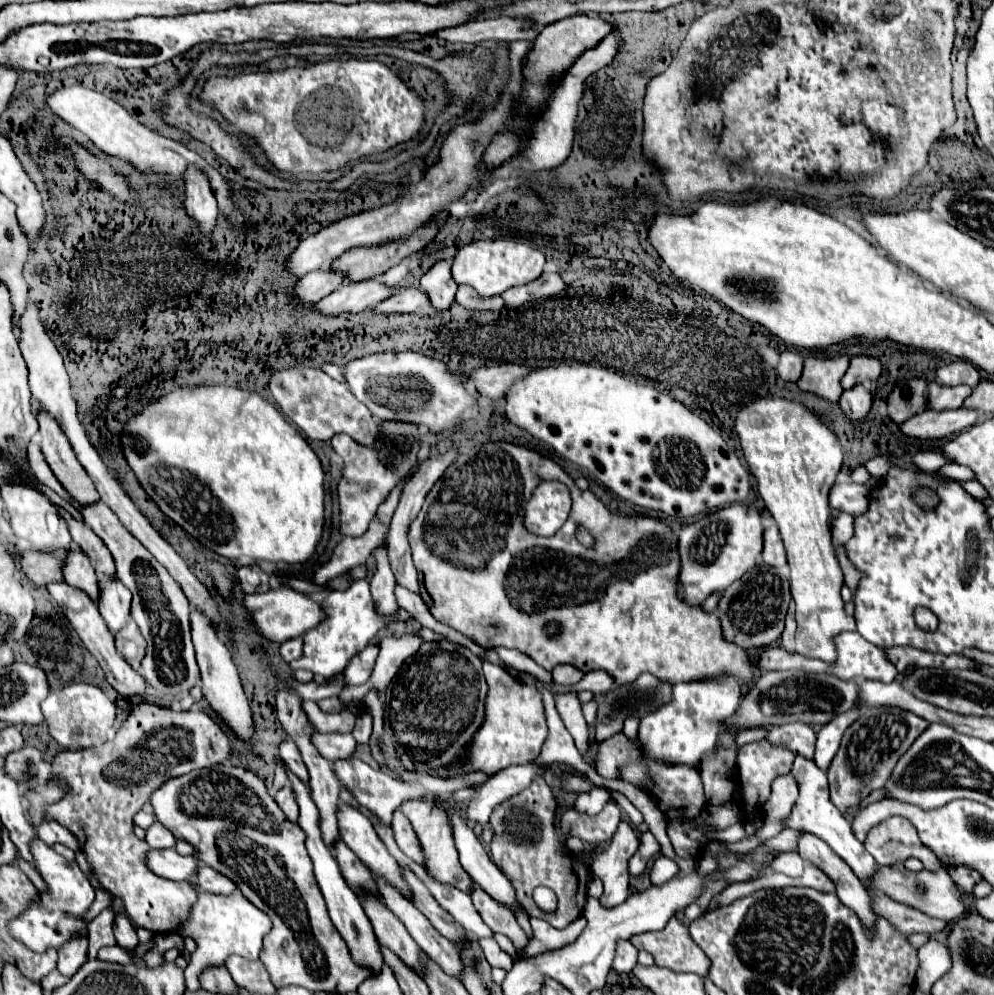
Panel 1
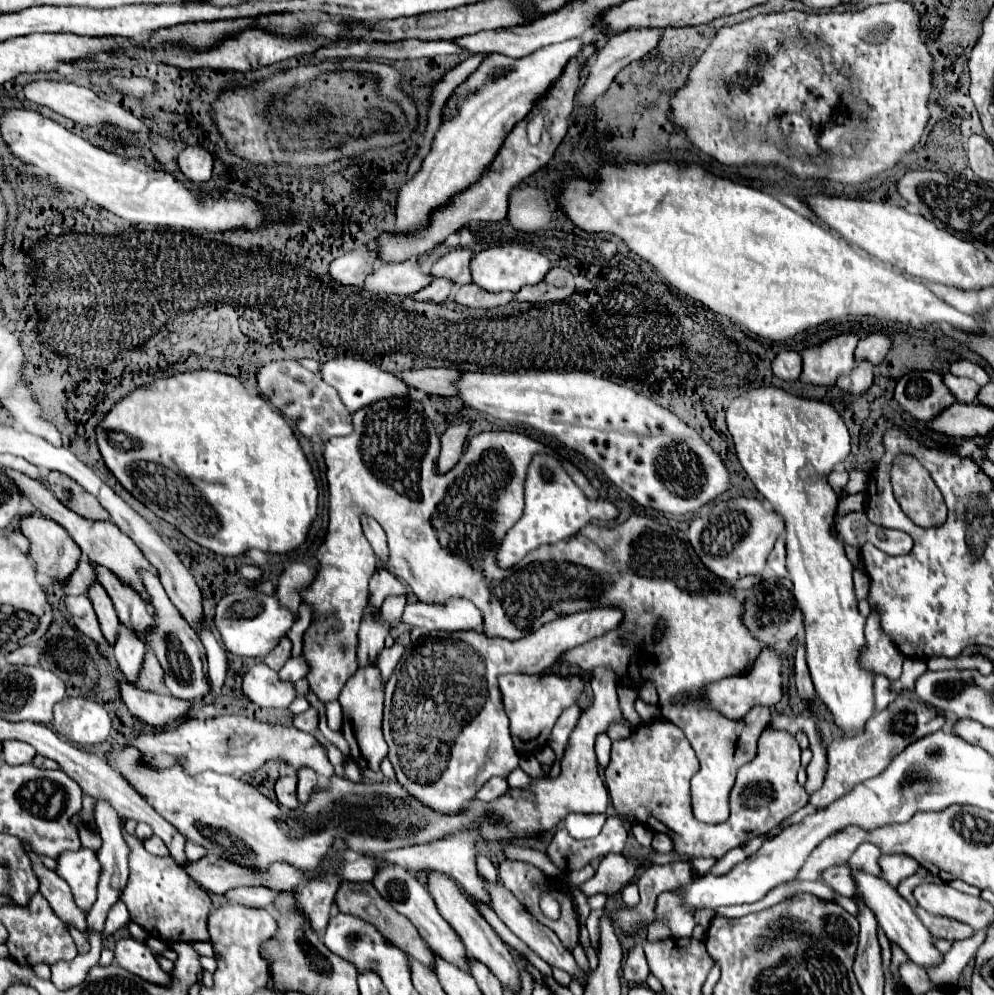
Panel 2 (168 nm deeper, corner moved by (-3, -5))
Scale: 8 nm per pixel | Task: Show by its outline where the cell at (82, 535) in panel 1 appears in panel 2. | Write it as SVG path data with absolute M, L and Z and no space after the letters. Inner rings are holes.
M94 566L94 570L98 570L98 582L114 602L116 614L124 626L136 630L138 634L144 634L144 630L154 626L154 618L150 616L148 606L142 602L140 594L134 594L134 590L130 590L130 586L126 586L126 582L120 578L114 578L110 570L102 570L102 566Z

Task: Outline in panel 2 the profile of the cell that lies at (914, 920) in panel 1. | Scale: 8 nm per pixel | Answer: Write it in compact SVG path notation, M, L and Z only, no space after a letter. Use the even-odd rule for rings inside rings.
M920 906L916 908L918 918L922 920L922 924L930 930L930 934L934 934L934 938L944 938L944 940L962 940L962 938L970 938L974 934L974 930L962 922L950 920L950 918L938 918L928 914L926 910L922 910Z

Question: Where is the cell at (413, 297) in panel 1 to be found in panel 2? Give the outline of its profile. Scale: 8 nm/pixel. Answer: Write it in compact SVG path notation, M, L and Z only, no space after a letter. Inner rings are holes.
M438 278L438 280L432 280L430 286L422 288L412 298L416 298L416 302L444 302L450 296L452 288L454 288L454 284L450 280Z

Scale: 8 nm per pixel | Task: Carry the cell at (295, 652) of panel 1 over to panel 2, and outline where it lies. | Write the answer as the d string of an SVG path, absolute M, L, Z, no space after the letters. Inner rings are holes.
M282 638L280 644L264 658L264 662L266 662L272 670L280 670L280 668L286 664L286 660L290 658L290 654L292 654L292 642L290 642L290 638Z

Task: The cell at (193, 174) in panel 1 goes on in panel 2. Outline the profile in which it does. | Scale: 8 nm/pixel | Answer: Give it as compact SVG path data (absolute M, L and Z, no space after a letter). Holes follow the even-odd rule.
M188 146L178 158L178 166L182 174L198 188L212 178L212 156L202 146Z

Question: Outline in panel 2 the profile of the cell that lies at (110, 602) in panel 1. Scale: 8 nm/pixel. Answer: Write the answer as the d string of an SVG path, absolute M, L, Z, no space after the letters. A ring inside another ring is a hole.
M120 626L118 638L114 640L114 658L126 680L136 682L136 674L142 668L144 650L146 646L138 642L138 634L134 634L134 630L126 630L126 626Z

